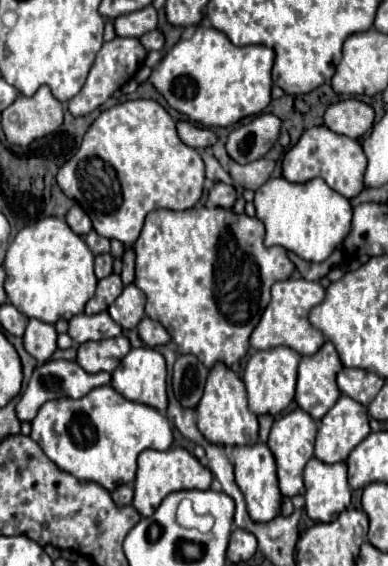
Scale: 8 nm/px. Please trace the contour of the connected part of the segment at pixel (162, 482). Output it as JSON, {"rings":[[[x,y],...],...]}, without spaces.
{"rings":[[[170,447],[166,451],[144,449],[138,455],[138,471],[134,479],[132,505],[140,515],[150,517],[150,513],[158,509],[158,505],[168,493],[182,491],[182,489],[210,489],[210,483],[212,483],[212,473],[206,467],[202,467],[200,461],[194,455],[190,455],[184,447]]]}

